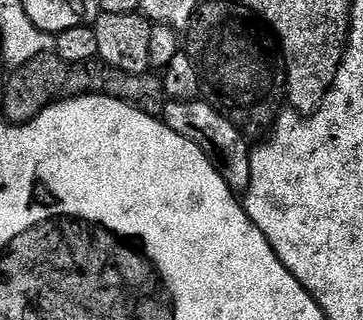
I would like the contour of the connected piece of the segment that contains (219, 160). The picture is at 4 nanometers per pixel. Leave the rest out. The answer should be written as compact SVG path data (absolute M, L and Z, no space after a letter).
M205 99L194 101L167 100L160 120L168 127L172 127L172 131L176 131L176 135L196 143L196 147L200 147L200 151L204 151L204 155L210 160L212 167L224 179L224 183L228 183L230 189L235 191L246 190L250 182L252 149L247 138L238 132L238 128L227 119L225 113L219 113Z

